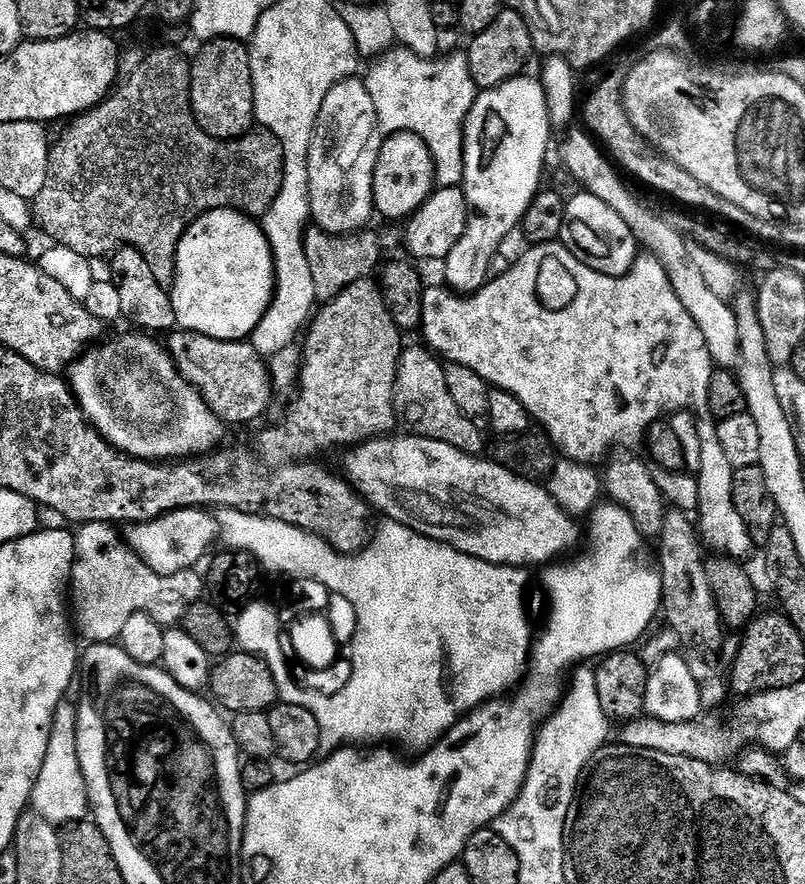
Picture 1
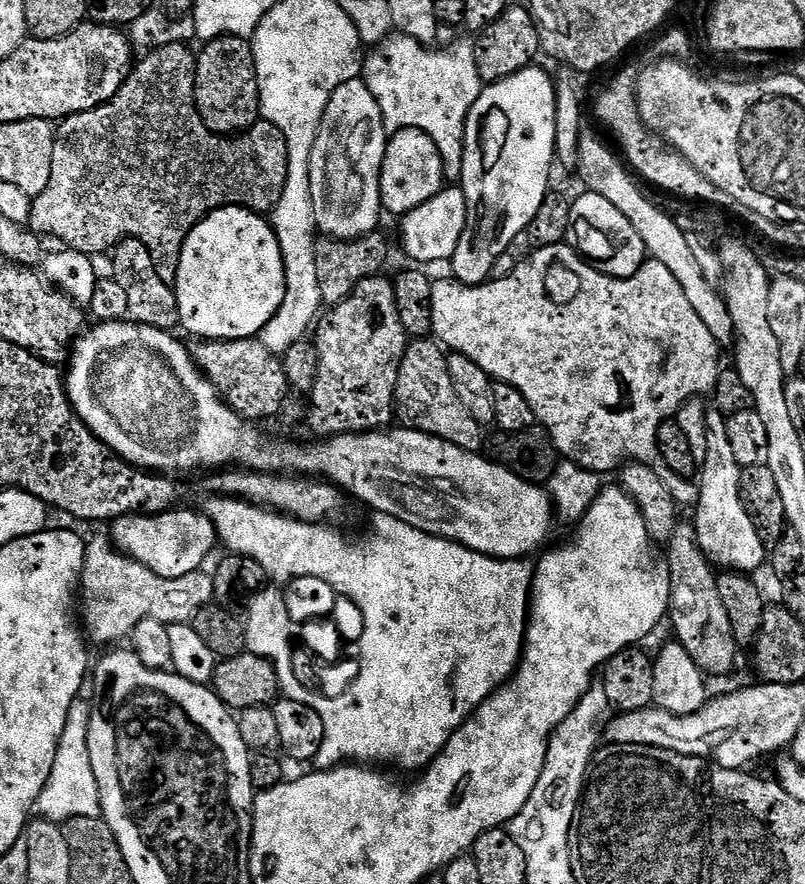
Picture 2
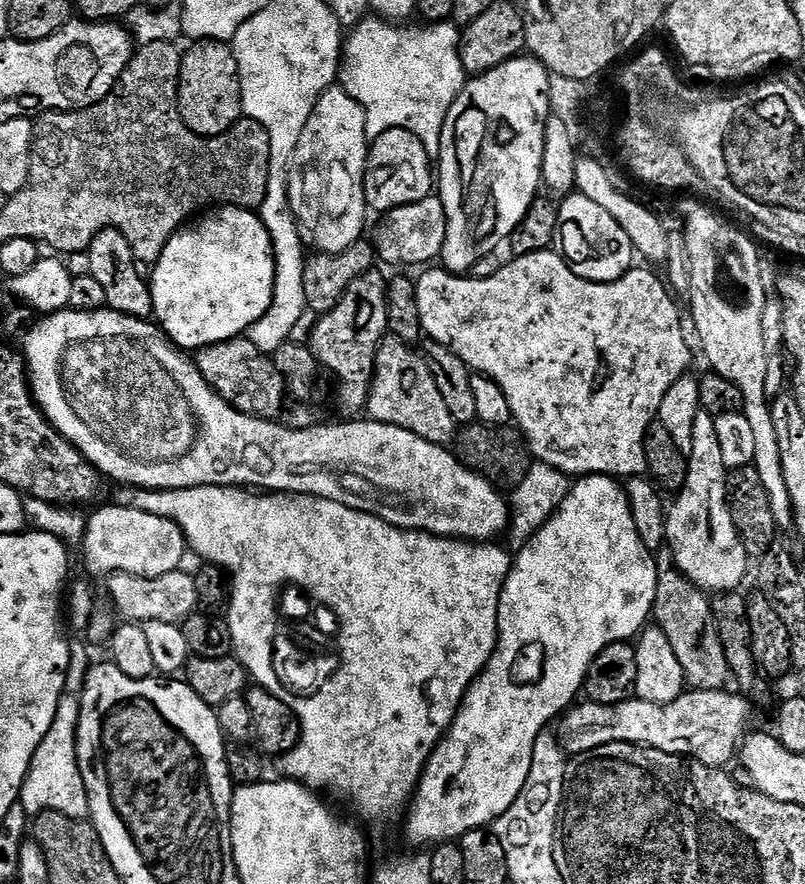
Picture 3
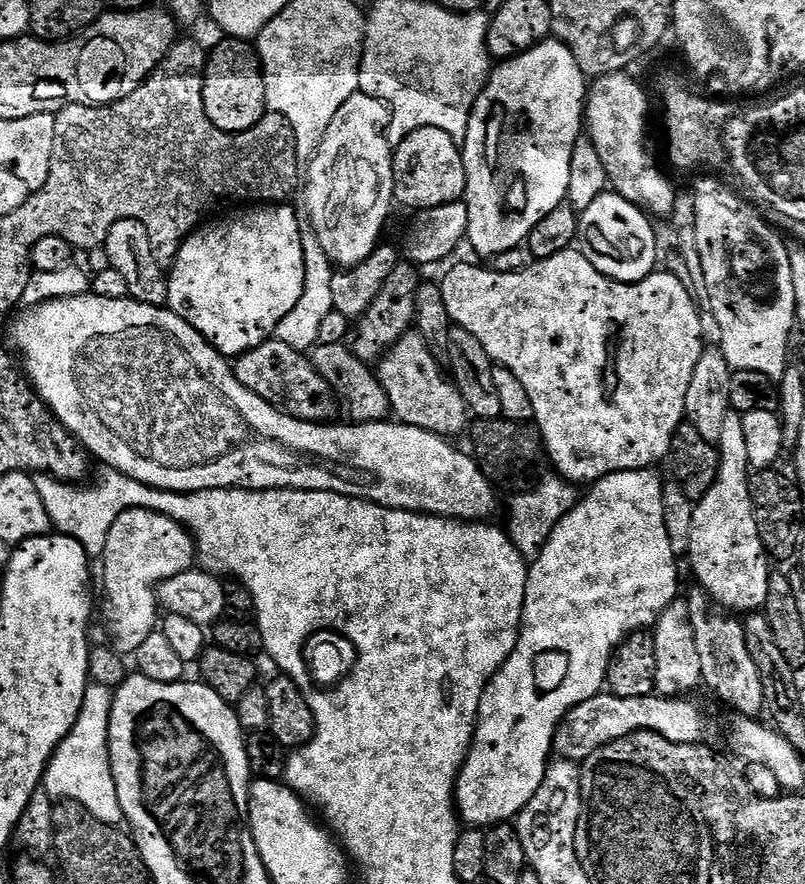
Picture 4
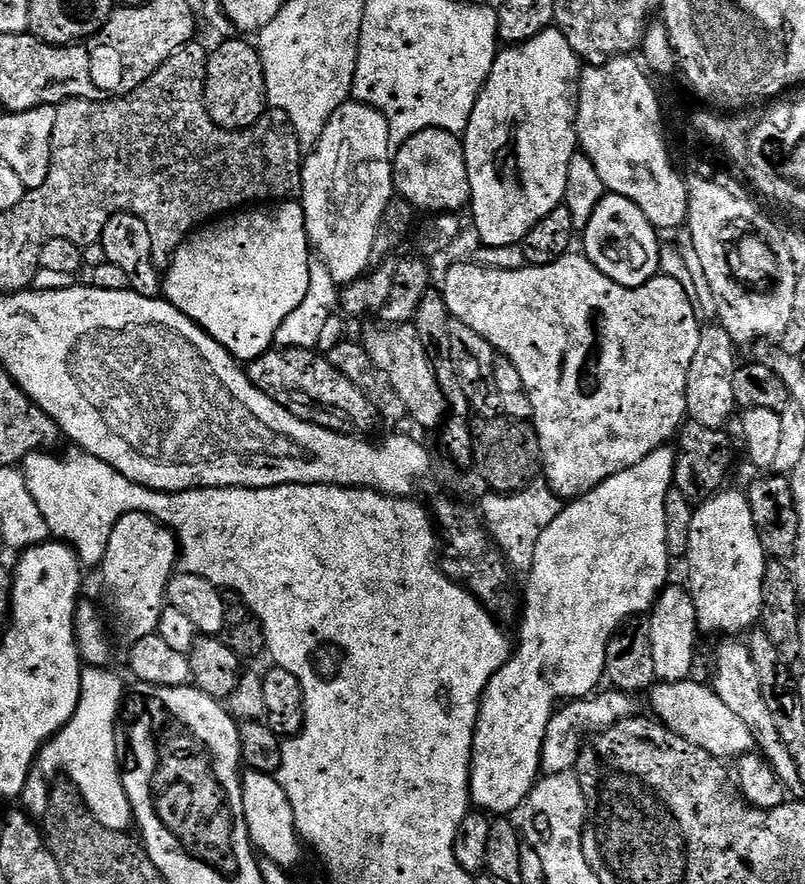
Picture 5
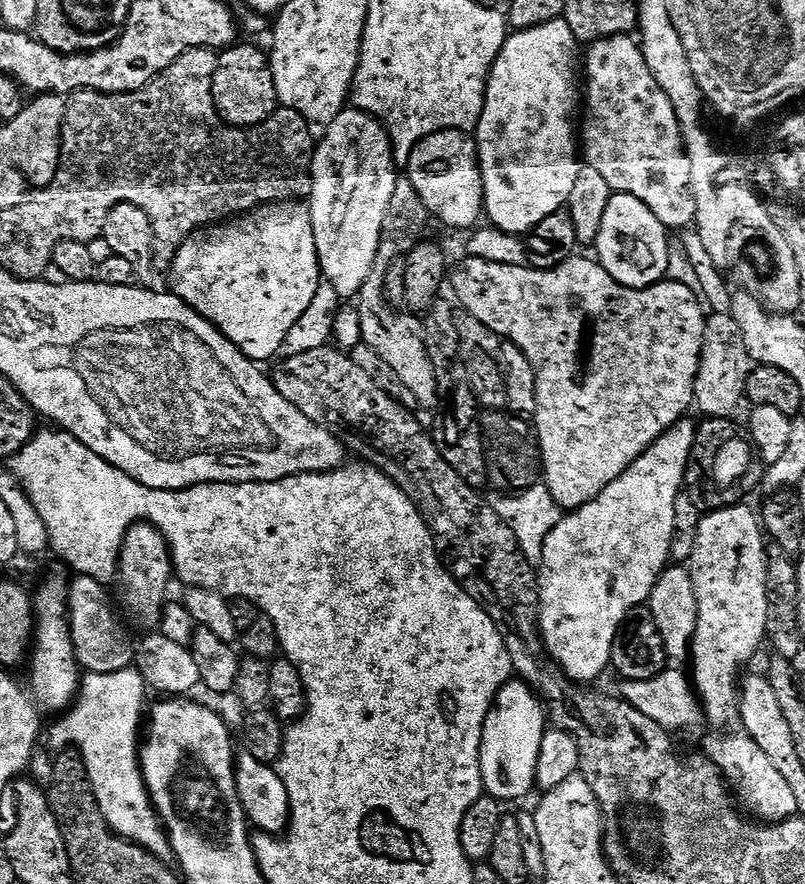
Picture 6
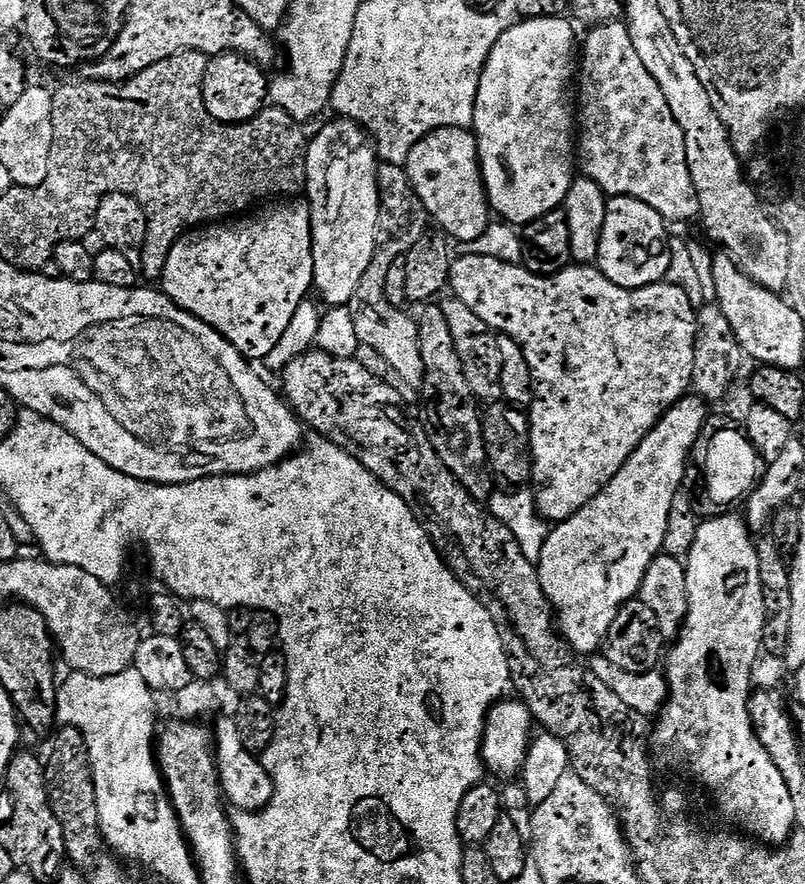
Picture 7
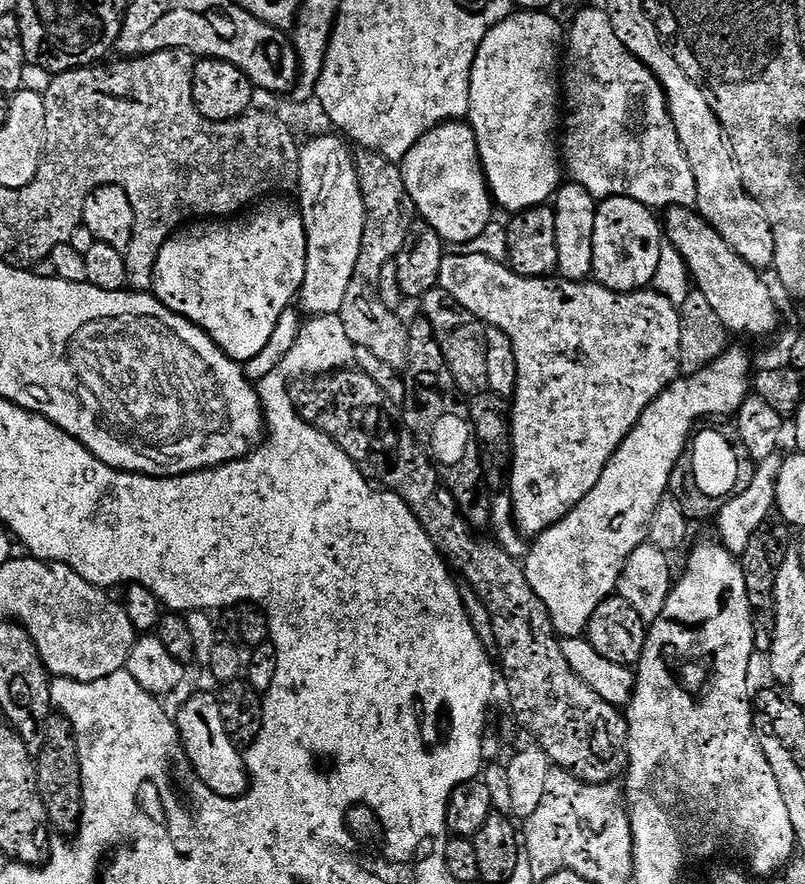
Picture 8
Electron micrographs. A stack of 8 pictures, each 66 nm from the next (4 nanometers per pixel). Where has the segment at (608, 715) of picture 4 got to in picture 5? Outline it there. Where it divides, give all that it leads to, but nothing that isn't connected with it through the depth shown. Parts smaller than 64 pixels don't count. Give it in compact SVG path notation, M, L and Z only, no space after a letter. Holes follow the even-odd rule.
M613 688L605 690L607 691L601 691L591 698L569 701L553 713L547 724L542 750L540 751L541 771L545 775L564 773L575 769L584 740L581 738L579 730L588 732L587 734L598 734L618 721L626 720L637 713L638 708L633 701L635 699L629 693L619 692Z

